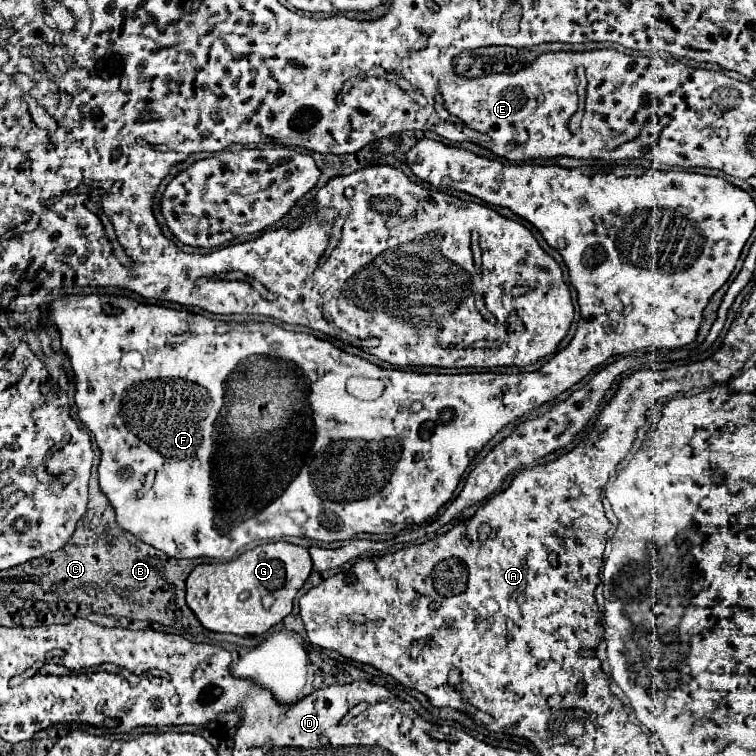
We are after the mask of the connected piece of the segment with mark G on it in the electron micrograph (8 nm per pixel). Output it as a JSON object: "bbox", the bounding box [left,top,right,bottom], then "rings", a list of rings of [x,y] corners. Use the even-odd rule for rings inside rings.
{"bbox":[187,542,313,636],"rings":[[[269,542],[255,546],[253,550],[243,552],[235,560],[223,562],[223,564],[201,564],[195,566],[193,572],[187,578],[187,604],[197,616],[197,620],[213,632],[231,632],[239,636],[251,636],[251,634],[265,634],[271,626],[281,622],[285,616],[293,610],[293,598],[299,592],[299,588],[305,584],[313,570],[313,562],[309,556],[309,550],[303,546],[295,546],[289,542]],[[249,592],[247,600],[241,600],[239,594]]]}

